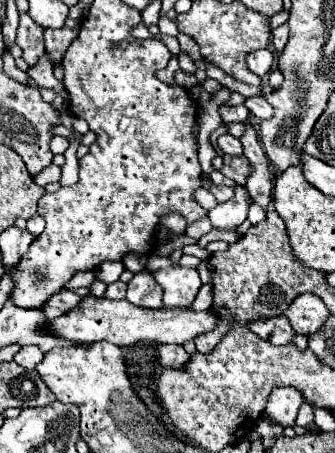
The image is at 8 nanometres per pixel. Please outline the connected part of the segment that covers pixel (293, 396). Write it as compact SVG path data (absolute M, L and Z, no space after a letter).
M283 386L283 388L275 388L271 392L265 412L277 424L293 428L295 426L295 416L297 416L297 412L303 404L307 404L307 400L303 400L303 394L297 388Z

